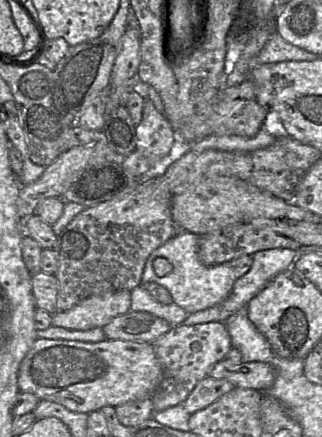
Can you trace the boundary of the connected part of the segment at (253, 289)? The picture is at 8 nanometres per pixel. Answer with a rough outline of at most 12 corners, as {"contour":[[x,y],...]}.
{"contour":[[299,252],[254,253],[251,268],[226,299],[190,313],[182,324],[225,322],[245,308],[275,276],[293,267]]}

